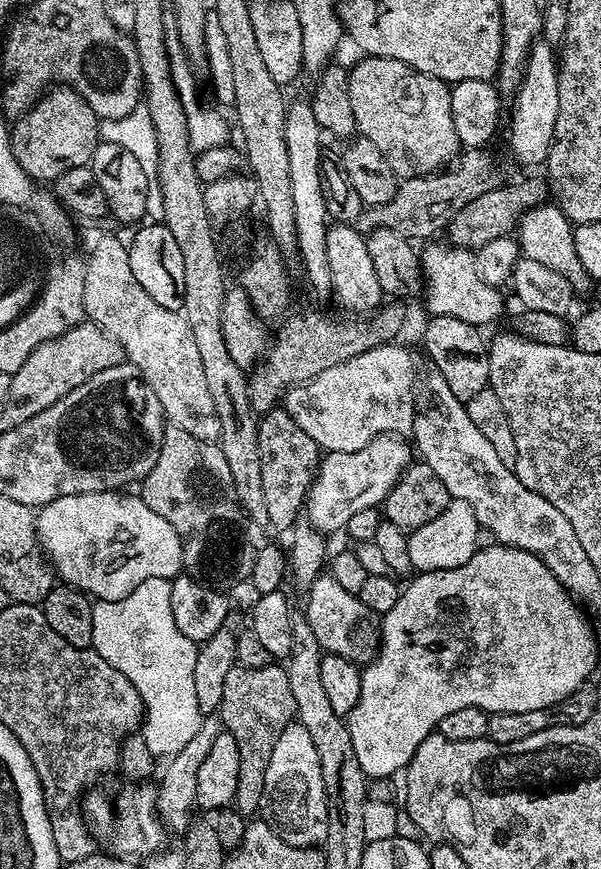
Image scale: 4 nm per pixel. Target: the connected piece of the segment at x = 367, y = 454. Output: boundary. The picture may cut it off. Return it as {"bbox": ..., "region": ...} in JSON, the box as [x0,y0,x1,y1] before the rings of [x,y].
{"bbox":[306,434,414,534],"region":[[[396,434],[374,438],[362,450],[330,452],[321,459],[316,479],[306,499],[306,520],[321,534],[347,529],[350,517],[358,510],[383,505],[398,478],[413,463],[414,448]]]}

